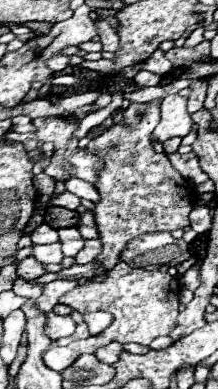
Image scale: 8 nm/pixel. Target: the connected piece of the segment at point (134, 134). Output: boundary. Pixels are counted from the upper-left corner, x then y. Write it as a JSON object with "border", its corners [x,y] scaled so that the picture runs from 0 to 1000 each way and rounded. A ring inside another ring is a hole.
{"border":[[[729,260],[665,270],[601,265],[564,296],[592,326],[518,321],[399,373],[399,388],[427,388],[427,398],[463,398],[472,409],[472,440],[445,455],[445,470],[427,470],[454,491],[454,517],[427,532],[427,553],[472,640],[427,676],[454,676],[482,697],[528,686],[592,614],[656,599],[784,599],[803,589],[849,589],[867,578],[867,542],[885,537],[894,512],[885,486],[867,470],[849,481],[849,460],[794,434],[766,398],[716,393],[683,368],[683,347],[729,316]],[[628,290],[665,296],[628,301]],[[647,352],[665,357],[647,362]]]}

